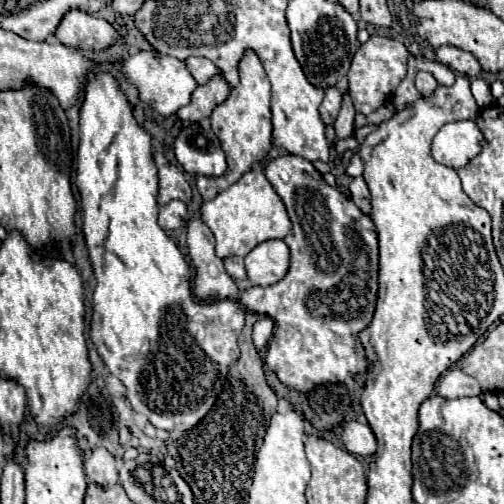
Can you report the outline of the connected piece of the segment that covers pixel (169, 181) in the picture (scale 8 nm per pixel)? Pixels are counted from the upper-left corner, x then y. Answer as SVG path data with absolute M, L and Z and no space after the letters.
M155 152L155 164L159 170L159 196L157 196L159 206L165 206L175 198L189 204L191 202L191 186L187 184L183 172L177 166L169 164L161 152Z

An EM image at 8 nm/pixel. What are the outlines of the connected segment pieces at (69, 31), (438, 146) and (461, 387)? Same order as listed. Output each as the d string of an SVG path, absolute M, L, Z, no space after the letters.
M69 10L55 30L55 38L69 48L105 50L115 44L115 28L103 20L81 10Z
M473 120L449 122L435 134L431 154L435 162L459 170L481 152L481 142L483 134Z
M453 368L441 374L437 392L443 398L461 398L461 396L479 396L481 394L479 382L473 376L465 374L461 368Z

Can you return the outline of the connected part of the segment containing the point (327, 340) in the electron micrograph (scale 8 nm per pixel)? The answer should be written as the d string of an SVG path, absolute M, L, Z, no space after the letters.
M285 154L265 166L265 176L287 206L293 222L285 244L291 250L289 272L283 280L265 288L247 288L241 294L241 304L259 316L275 322L273 336L267 344L265 364L279 376L283 384L299 392L309 392L315 384L343 382L347 376L367 370L367 360L357 334L371 322L377 300L377 232L373 220L363 214L351 198L329 186L313 164L301 156Z

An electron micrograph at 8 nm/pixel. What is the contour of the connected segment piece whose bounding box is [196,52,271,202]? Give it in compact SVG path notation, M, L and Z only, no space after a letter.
M247 52L243 56L239 64L239 76L241 76L239 86L233 88L229 98L223 104L219 104L211 114L211 130L217 134L221 148L227 156L227 170L219 178L197 176L196 188L205 202L215 198L227 186L235 184L245 172L253 168L253 164L261 162L271 150L271 110L269 110L271 86L259 58L253 52Z

